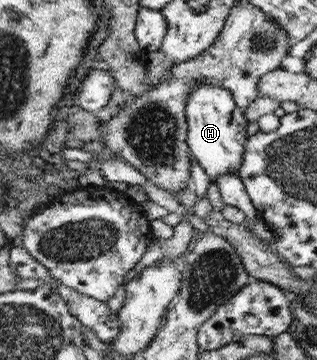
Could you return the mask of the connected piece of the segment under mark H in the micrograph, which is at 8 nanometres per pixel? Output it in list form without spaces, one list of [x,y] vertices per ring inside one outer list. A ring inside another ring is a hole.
[[[199,83],[191,93],[187,107],[189,121],[188,143],[193,157],[200,162],[206,172],[219,181],[226,174],[238,174],[247,145],[247,125],[249,121],[244,111],[236,105],[232,91],[214,83]]]

